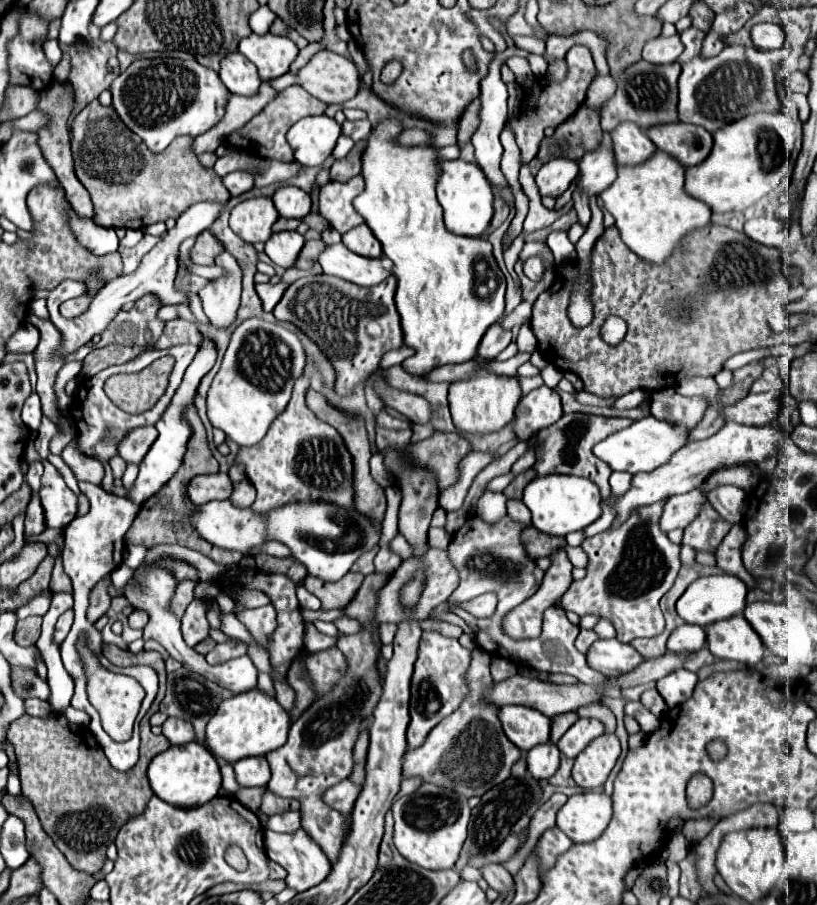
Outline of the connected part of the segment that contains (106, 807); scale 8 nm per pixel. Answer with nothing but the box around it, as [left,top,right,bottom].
[7,645,171,873]

